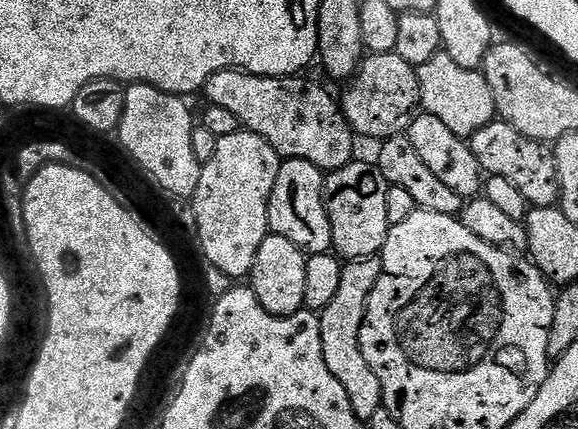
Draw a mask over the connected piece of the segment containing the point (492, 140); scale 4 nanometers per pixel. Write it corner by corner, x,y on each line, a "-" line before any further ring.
498,118
489,126
481,126
477,134
469,137
469,143
477,162
487,176
501,176
513,182
521,194
525,194
528,205
536,208
553,208
560,203
559,175
555,161
555,149
550,143
525,138
513,126

